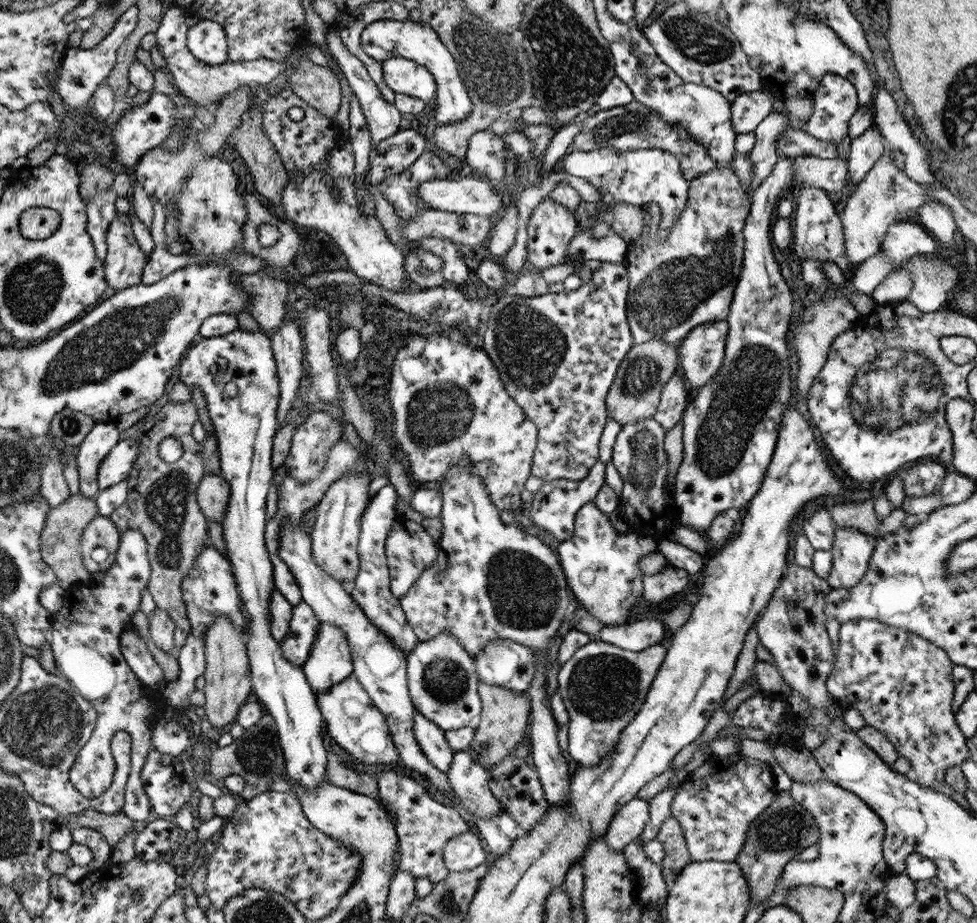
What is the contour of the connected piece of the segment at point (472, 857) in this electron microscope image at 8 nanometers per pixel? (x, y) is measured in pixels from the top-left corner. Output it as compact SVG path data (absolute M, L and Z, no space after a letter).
M469 830L460 834L460 837L444 843L442 856L449 871L464 872L484 864L486 850L482 846L479 835Z

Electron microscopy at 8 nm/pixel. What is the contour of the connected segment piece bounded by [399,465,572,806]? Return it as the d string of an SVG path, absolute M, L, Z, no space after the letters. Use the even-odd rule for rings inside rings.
M452 465L447 477L440 483L443 495L441 521L443 532L438 540L440 552L432 566L423 570L422 576L412 585L412 588L399 599L406 620L420 641L430 640L437 634L450 633L460 639L461 645L469 653L481 652L492 640L503 638L524 645L533 650L538 660L537 673L526 694L529 696L531 724L530 740L532 744L532 760L536 767L546 800L550 805L565 806L569 797L568 781L570 781L570 766L562 756L558 743L558 725L552 715L550 701L546 700L546 673L544 666L549 651L549 644L556 635L560 624L564 622L566 608L570 606L572 592L554 550L538 539L534 531L525 533L516 523L504 523L500 512L490 500L488 491L480 475L477 475L470 465Z

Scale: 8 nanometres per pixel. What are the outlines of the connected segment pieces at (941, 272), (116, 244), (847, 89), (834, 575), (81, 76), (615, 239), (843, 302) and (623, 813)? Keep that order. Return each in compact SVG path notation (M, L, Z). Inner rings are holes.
M938 254L910 258L900 269L910 271L914 286L904 300L923 313L942 311L959 286L958 270Z
M118 212L115 221L110 225L110 230L106 236L106 245L108 245L107 258L103 262L106 264L107 282L111 283L112 292L140 284L143 269L147 264L146 254L135 240L130 215Z
M826 74L815 90L814 111L809 120L805 123L805 131L814 138L826 141L828 144L836 143L839 146L838 152L841 159L849 158L849 120L859 107L859 98L855 86L839 74Z
M836 527L832 568L826 582L834 589L856 586L868 570L877 537L850 528Z
M131 6L117 20L117 24L112 28L112 32L104 37L94 48L90 50L80 50L76 47L69 47L63 60L63 68L59 70L57 80L57 91L66 104L66 110L71 112L91 111L91 100L99 87L99 84L106 81L110 71L114 68L116 55L120 45L130 36L138 26L138 7Z
M587 229L570 241L567 259L572 262L597 260L622 263L625 261L626 250L627 243L618 234L609 232L604 238L594 238L592 230Z
M840 293L834 299L826 302L816 303L814 307L807 309L800 324L796 323L796 328L792 329L794 334L794 344L798 356L798 374L796 374L796 386L801 394L807 399L809 388L818 372L827 360L827 354L833 341L844 330L848 330L860 319L859 312L852 306L852 303Z
M637 796L617 810L610 821L605 836L606 846L614 852L624 852L624 848L640 837L649 819L649 801Z

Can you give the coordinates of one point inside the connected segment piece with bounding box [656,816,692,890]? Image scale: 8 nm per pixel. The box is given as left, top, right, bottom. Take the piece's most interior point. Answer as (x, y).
(676, 855)

